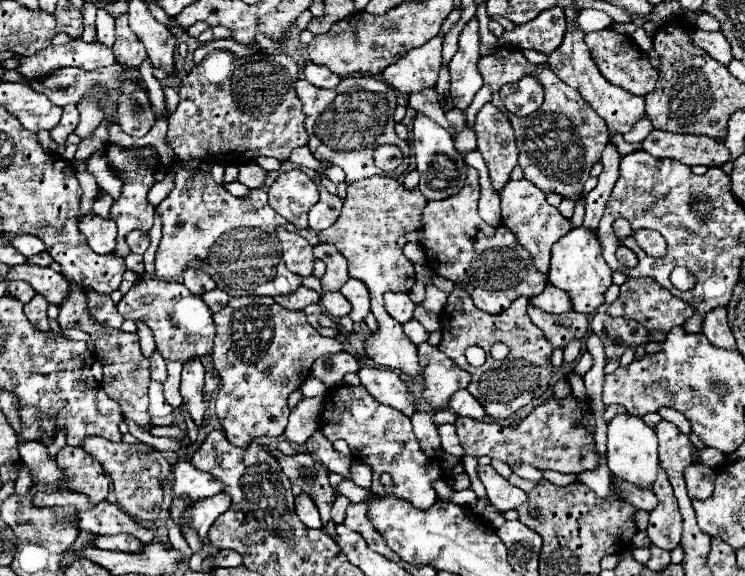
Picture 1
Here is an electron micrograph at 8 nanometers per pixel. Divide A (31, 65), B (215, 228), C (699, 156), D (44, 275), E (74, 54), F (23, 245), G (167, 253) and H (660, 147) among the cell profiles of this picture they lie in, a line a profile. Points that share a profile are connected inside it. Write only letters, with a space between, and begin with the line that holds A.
A E
B G
C H
D
F

